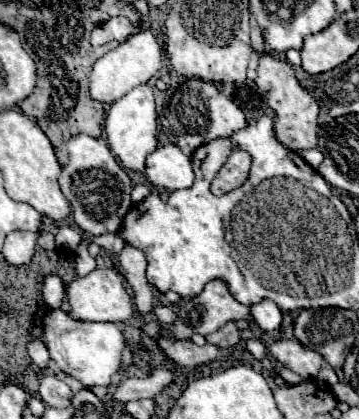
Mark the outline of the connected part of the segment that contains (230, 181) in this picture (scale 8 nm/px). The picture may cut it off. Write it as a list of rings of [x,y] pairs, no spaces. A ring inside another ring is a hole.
[[[233,149],[233,153],[213,179],[213,195],[223,195],[245,183],[251,169],[251,155],[243,149]]]

